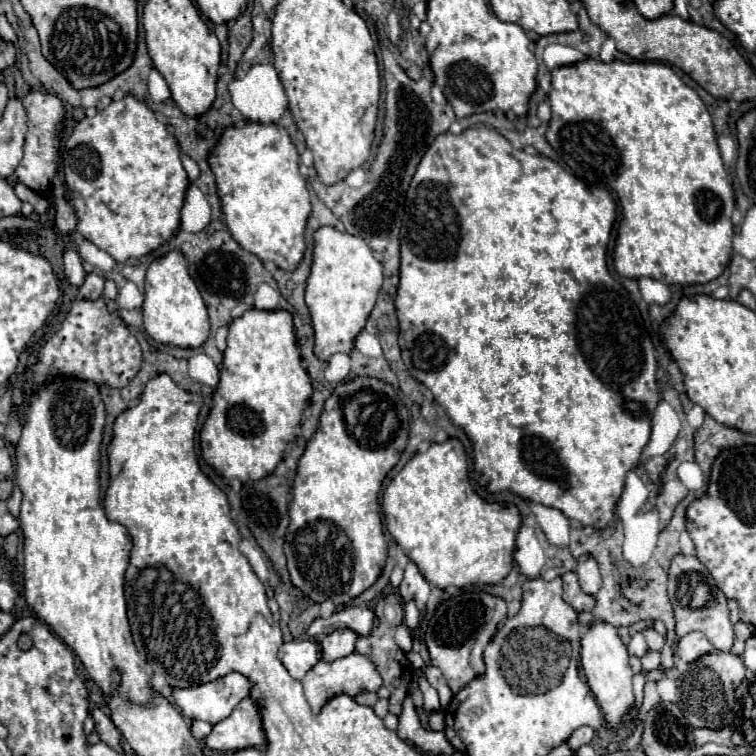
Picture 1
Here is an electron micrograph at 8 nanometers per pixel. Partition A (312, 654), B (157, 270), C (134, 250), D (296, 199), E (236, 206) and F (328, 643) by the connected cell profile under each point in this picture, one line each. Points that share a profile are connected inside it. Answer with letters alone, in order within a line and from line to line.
A
B
C
D E
F

